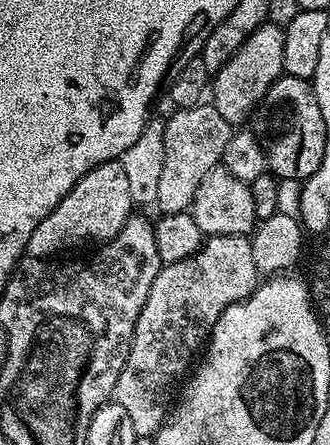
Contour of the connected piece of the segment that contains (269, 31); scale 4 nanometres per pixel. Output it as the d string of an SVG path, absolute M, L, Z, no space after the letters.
M261 25L252 35L248 35L246 42L234 52L232 59L220 67L218 73L212 77L212 104L231 127L238 127L242 120L249 118L256 106L264 99L268 87L276 83L278 77L283 76L284 67L284 35L283 26Z

